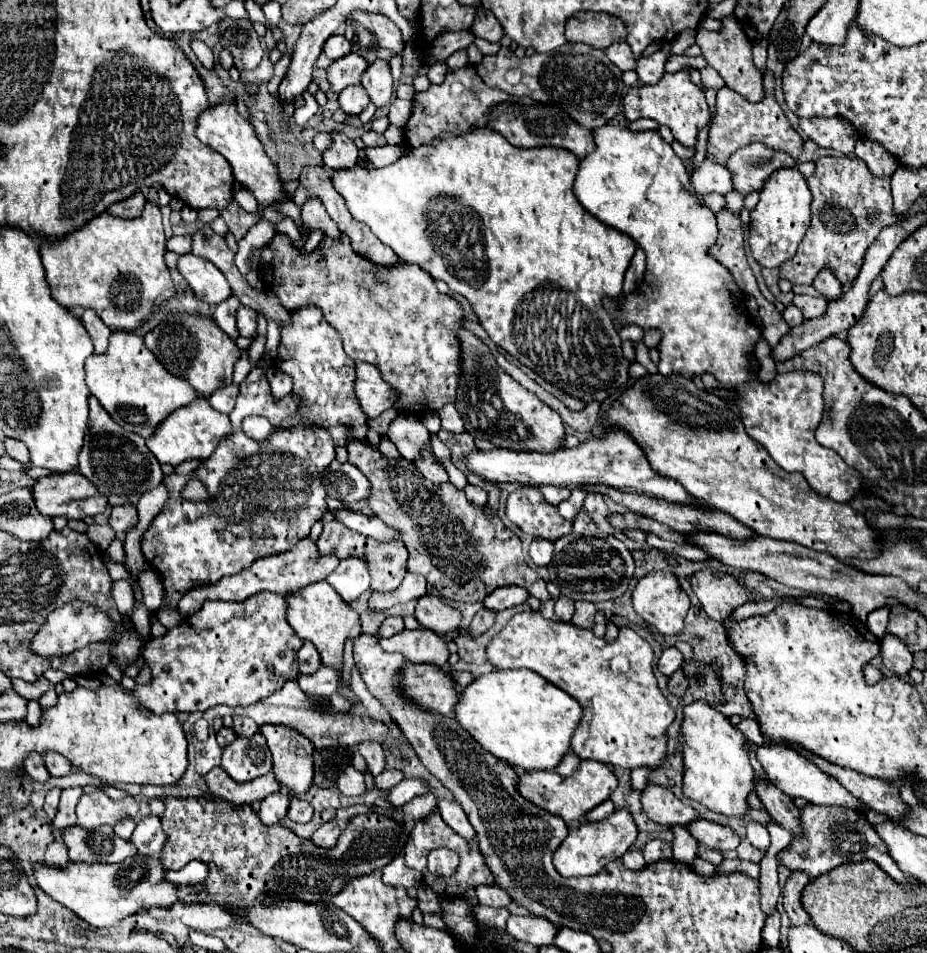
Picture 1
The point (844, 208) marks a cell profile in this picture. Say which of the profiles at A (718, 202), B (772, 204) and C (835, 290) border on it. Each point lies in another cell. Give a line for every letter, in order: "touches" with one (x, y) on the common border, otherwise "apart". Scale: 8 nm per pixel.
A: apart
B: touches (808, 225)
C: touches (832, 274)

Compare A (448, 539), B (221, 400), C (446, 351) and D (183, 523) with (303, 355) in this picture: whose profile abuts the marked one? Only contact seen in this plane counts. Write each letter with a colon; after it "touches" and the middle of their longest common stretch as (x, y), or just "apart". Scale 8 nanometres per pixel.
A: touches (352, 436)
B: apart
C: touches (329, 325)
D: touches (304, 423)

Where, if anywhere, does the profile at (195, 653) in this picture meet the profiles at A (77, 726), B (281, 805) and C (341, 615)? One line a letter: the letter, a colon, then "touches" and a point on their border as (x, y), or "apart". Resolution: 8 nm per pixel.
A: touches (148, 709)
B: apart
C: touches (288, 623)

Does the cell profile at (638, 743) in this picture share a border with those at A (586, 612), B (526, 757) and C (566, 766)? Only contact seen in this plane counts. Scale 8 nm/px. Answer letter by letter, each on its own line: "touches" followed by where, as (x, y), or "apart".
A: touches (580, 627)
B: touches (557, 687)
C: touches (577, 754)

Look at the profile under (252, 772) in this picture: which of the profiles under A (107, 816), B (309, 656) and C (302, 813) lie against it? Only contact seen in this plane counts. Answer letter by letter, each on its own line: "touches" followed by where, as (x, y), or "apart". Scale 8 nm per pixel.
A: apart
B: apart
C: apart

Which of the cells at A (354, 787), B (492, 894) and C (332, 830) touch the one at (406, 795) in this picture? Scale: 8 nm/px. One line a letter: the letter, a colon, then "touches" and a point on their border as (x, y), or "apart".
A: apart
B: apart
C: apart

